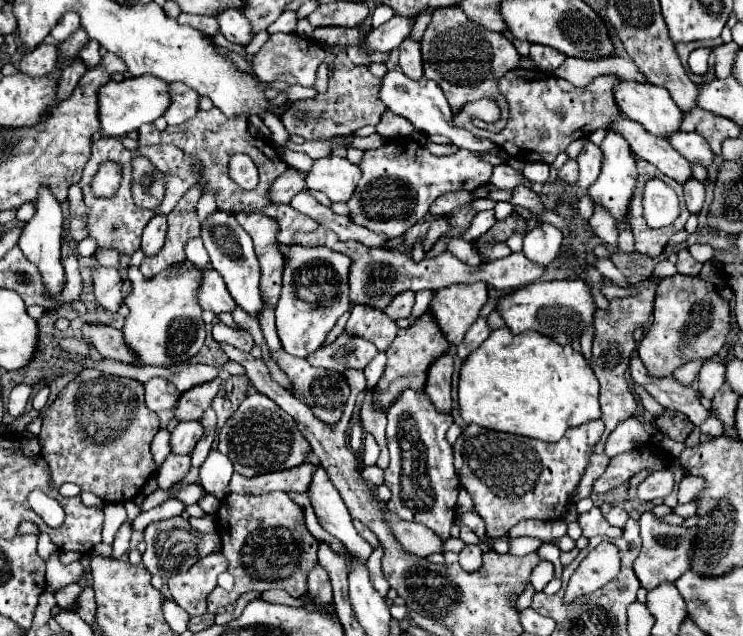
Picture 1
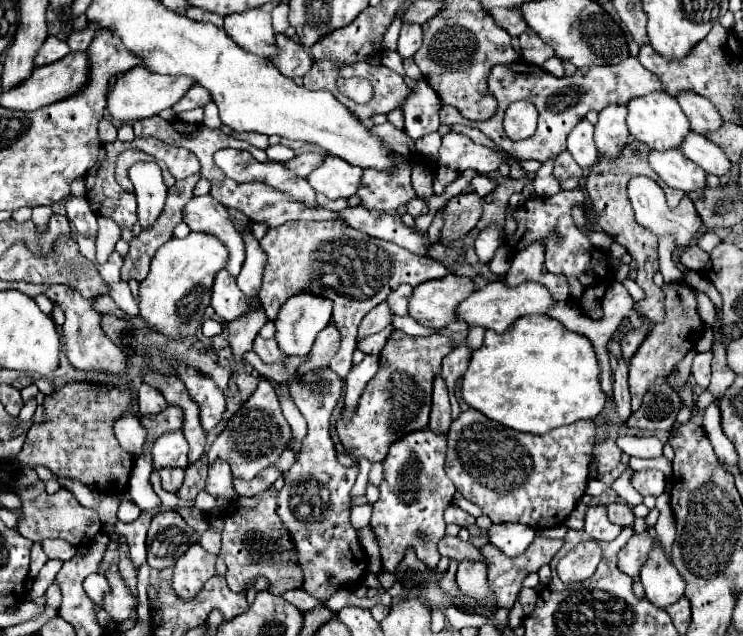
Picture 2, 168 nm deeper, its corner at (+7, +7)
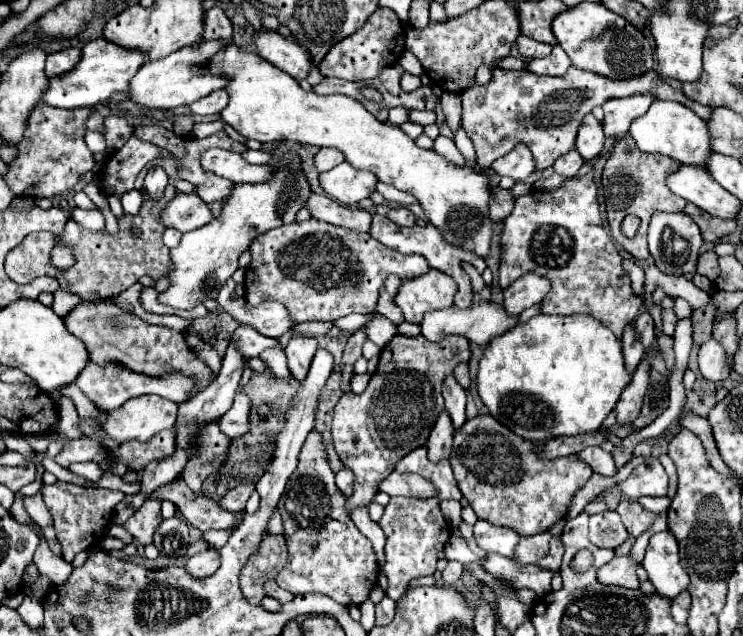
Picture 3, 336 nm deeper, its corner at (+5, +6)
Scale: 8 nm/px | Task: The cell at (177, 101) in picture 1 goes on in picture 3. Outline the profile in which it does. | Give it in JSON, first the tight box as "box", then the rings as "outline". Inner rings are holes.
{"box":[189,89,229,115],"outline":[[[219,89],[219,91],[209,93],[207,97],[191,103],[189,109],[195,115],[215,115],[215,113],[221,113],[223,111],[223,107],[227,105],[227,101],[229,101],[227,91],[225,89]]]}

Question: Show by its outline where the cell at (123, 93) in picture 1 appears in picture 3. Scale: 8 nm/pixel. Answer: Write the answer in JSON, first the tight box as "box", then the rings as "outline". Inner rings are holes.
{"box":[129,39,227,111],"outline":[[[221,39],[203,41],[201,47],[195,49],[195,51],[191,47],[185,47],[185,49],[179,49],[177,53],[173,53],[173,55],[167,55],[165,59],[145,63],[129,83],[131,101],[145,107],[145,109],[167,111],[167,109],[189,105],[189,103],[201,99],[201,97],[209,95],[211,91],[225,87],[225,83],[227,83],[225,77],[213,77],[213,75],[201,71],[201,65],[205,65],[211,59],[211,55],[217,53],[217,47],[223,47],[223,45],[225,43],[221,43]]]}

